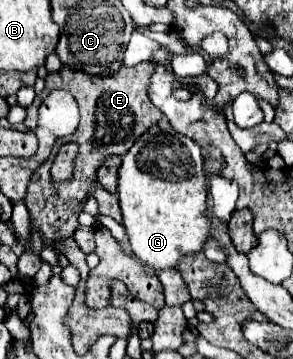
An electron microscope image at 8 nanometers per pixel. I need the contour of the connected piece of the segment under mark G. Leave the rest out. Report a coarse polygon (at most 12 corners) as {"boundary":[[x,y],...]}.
{"boundary":[[166,124],[122,156],[132,252],[174,268],[210,238],[202,148]]}

